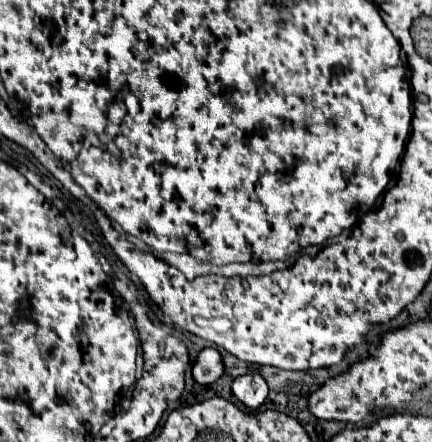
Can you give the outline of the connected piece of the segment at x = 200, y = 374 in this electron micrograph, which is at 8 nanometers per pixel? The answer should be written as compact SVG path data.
M203 348L193 364L193 378L199 384L213 384L223 374L223 360L217 348Z

